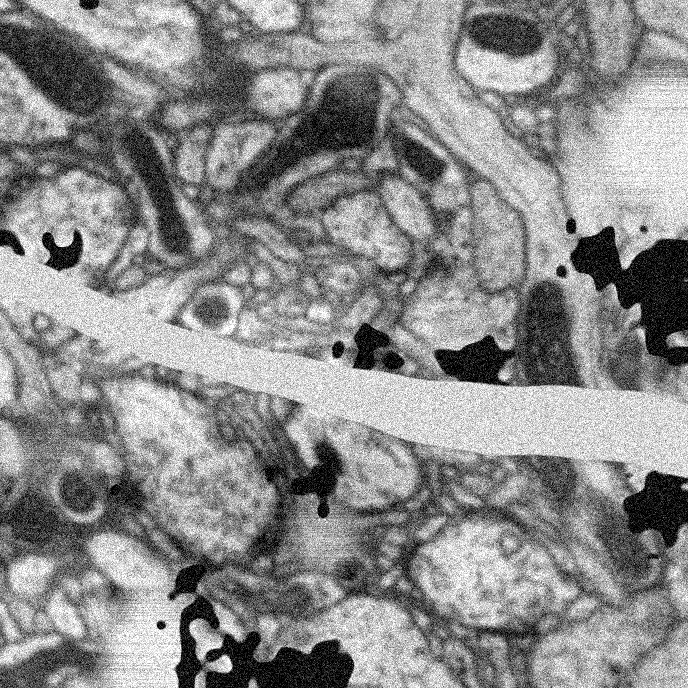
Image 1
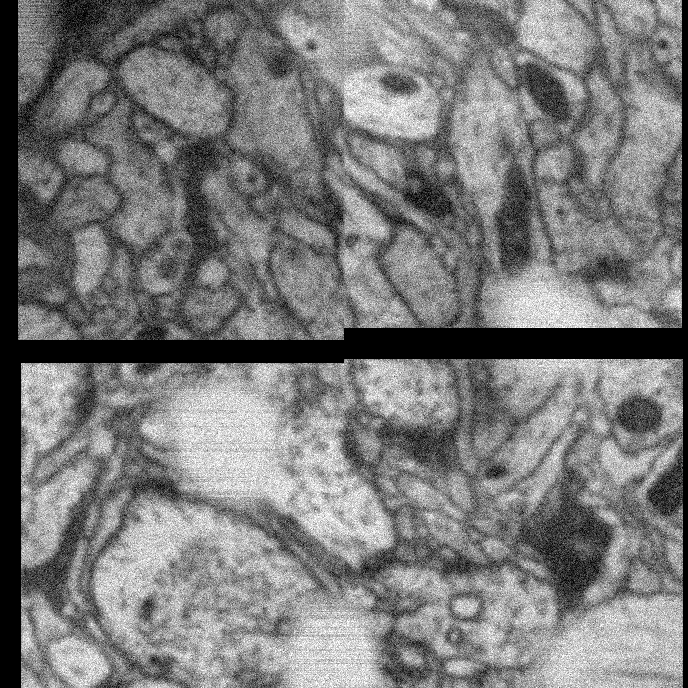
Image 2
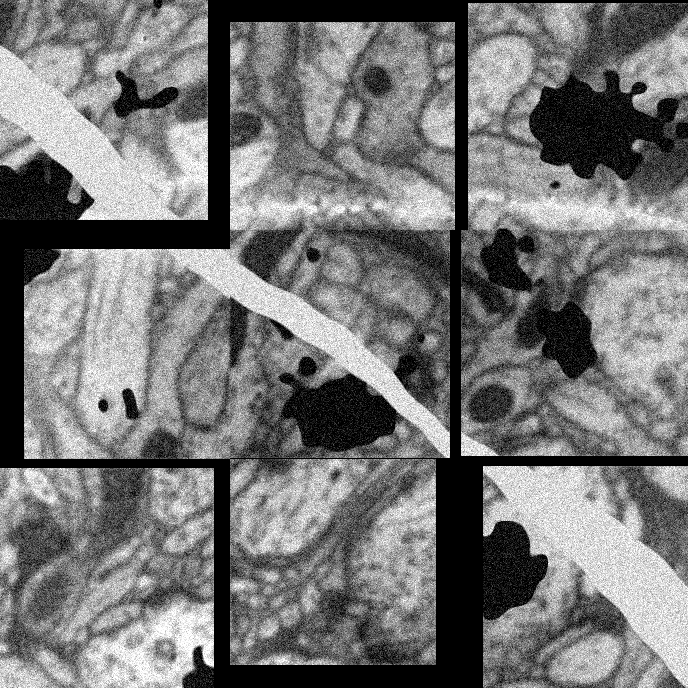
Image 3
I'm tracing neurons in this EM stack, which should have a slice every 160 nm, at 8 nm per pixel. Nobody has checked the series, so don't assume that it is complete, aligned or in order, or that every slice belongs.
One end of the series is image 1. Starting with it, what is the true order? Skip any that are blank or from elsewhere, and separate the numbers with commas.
1, 3, 2

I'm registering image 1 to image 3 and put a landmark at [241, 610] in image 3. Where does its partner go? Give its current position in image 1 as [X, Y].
[403, 556]

